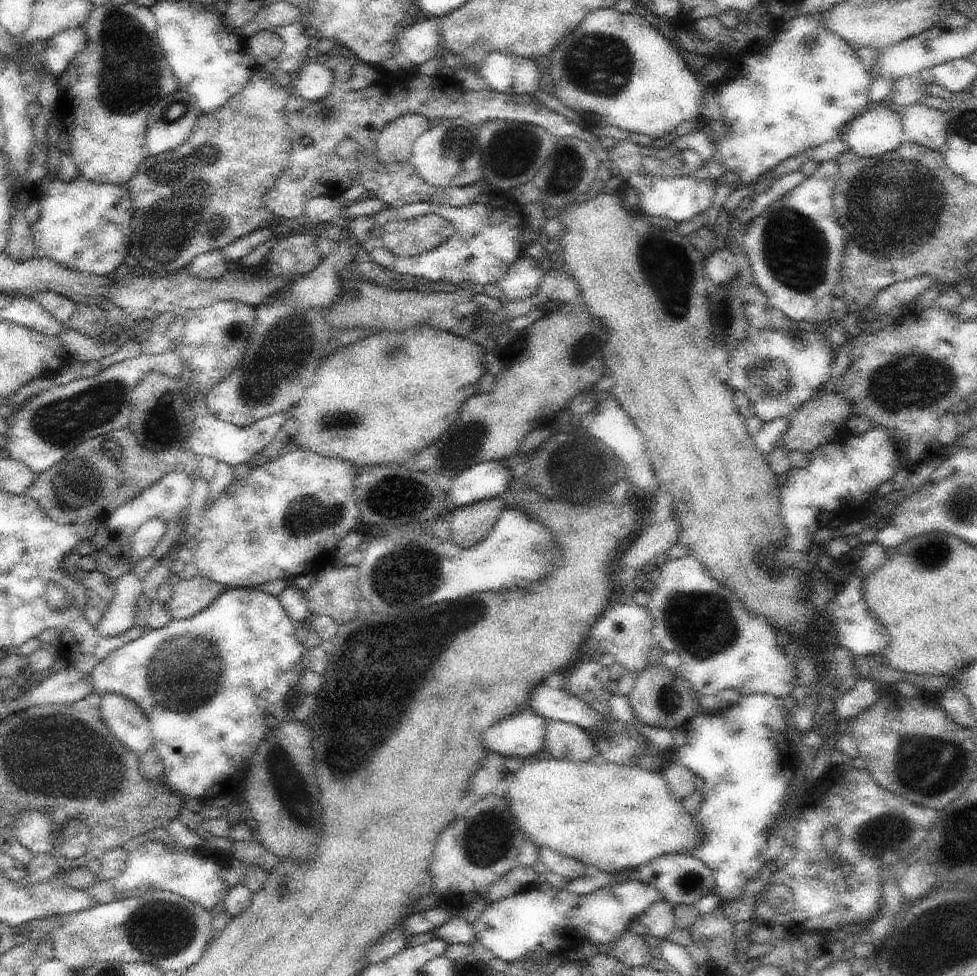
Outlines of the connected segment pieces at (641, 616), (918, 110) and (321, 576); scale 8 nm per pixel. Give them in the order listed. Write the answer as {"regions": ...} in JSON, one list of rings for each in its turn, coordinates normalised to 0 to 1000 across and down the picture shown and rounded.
{"regions":[[[[647,613],[623,621],[605,645],[605,659],[626,670],[631,678],[650,690],[665,680],[678,678],[680,667],[668,651],[668,633],[663,622],[654,621]]],[[[944,107],[926,109],[921,117],[931,144],[965,156],[972,133],[970,117]]],[[[345,574],[332,580],[322,589],[322,596],[312,606],[317,631],[338,630],[347,640],[354,639],[364,633],[367,628],[367,619],[372,616],[366,595],[368,592],[367,580],[349,579]]]]}

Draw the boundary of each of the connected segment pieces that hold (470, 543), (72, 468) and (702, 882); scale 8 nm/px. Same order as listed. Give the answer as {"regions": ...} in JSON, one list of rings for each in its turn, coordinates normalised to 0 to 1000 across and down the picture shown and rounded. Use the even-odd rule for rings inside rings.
{"regions":[[[[512,509],[494,510],[485,516],[464,519],[456,531],[462,539],[462,552],[471,561],[485,561],[506,543],[517,514]]],[[[127,439],[90,450],[59,475],[40,486],[28,505],[59,537],[105,535],[112,526],[137,512],[171,486],[182,483],[194,487],[203,483],[205,467],[190,455],[158,463],[147,459],[137,444]]],[[[688,873],[682,877],[673,877],[672,880],[665,881],[652,889],[651,897],[659,906],[667,906],[680,916],[690,929],[694,926],[709,927],[726,915],[731,914],[734,903],[731,902],[731,893],[727,893],[726,886],[719,885],[714,879],[704,876],[692,875]]]]}

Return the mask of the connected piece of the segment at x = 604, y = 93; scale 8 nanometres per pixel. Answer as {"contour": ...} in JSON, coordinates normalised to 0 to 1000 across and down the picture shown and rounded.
{"contour":[[[627,7],[610,9],[608,12],[604,12],[602,18],[583,37],[579,37],[579,41],[575,41],[575,45],[571,45],[571,49],[567,49],[567,53],[563,55],[563,61],[565,61],[565,68],[563,68],[563,74],[561,75],[565,76],[564,80],[567,80],[566,84],[567,88],[569,88],[567,97],[570,98],[575,107],[578,107],[583,113],[588,113],[588,115],[602,115],[602,117],[608,117],[610,120],[614,119],[617,125],[622,128],[632,129],[633,131],[637,131],[637,133],[643,133],[643,135],[661,137],[665,141],[669,141],[669,143],[684,137],[689,138],[692,130],[698,125],[720,125],[721,120],[718,113],[721,111],[721,92],[723,92],[723,88],[706,74],[704,66],[694,57],[692,49],[676,35],[673,29],[651,13],[636,13]]]}

